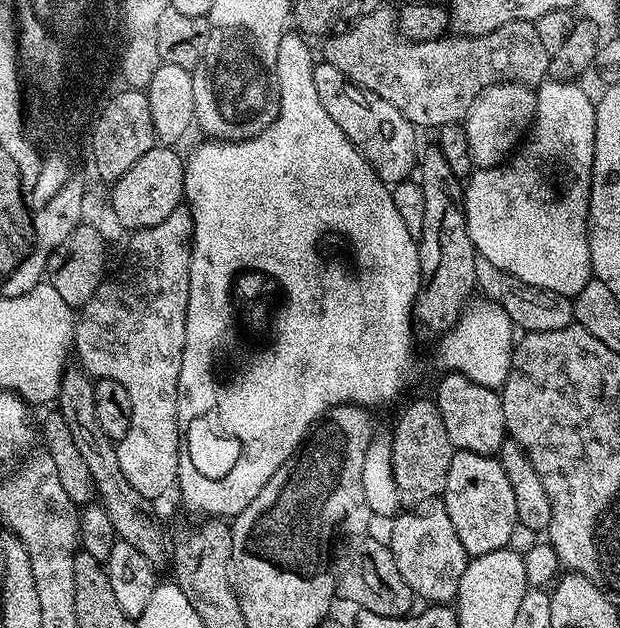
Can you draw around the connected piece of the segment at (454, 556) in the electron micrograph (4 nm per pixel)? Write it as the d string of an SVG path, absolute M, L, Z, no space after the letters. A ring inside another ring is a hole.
M443 499L427 500L411 510L401 511L391 524L392 557L398 566L398 574L406 578L406 586L410 586L419 599L421 596L426 600L424 602L451 605L458 594L458 582L462 582L462 574L466 574L470 557L458 538L458 530L454 530L454 522L450 522L450 514L446 514Z

